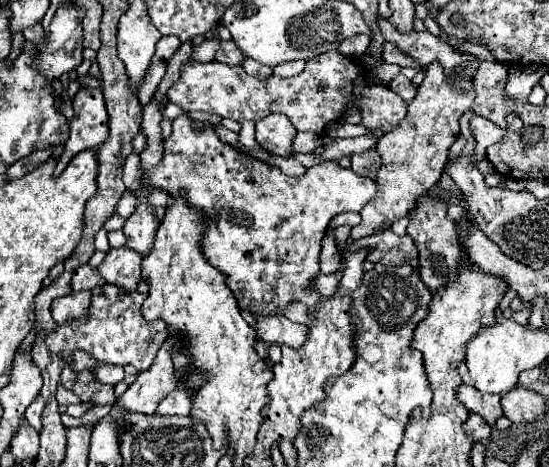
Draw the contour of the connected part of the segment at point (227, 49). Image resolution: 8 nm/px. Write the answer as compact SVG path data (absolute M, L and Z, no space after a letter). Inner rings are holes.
M234 40L220 42L220 48L216 52L216 62L236 66L236 64L242 64L242 60L244 60L244 54L238 54L238 46L234 46Z

